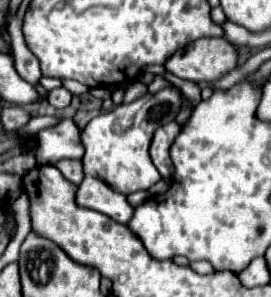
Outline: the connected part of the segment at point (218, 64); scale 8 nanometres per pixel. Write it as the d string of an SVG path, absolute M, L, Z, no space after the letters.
M201 38L177 50L165 70L191 82L215 82L235 68L237 52L225 38Z

